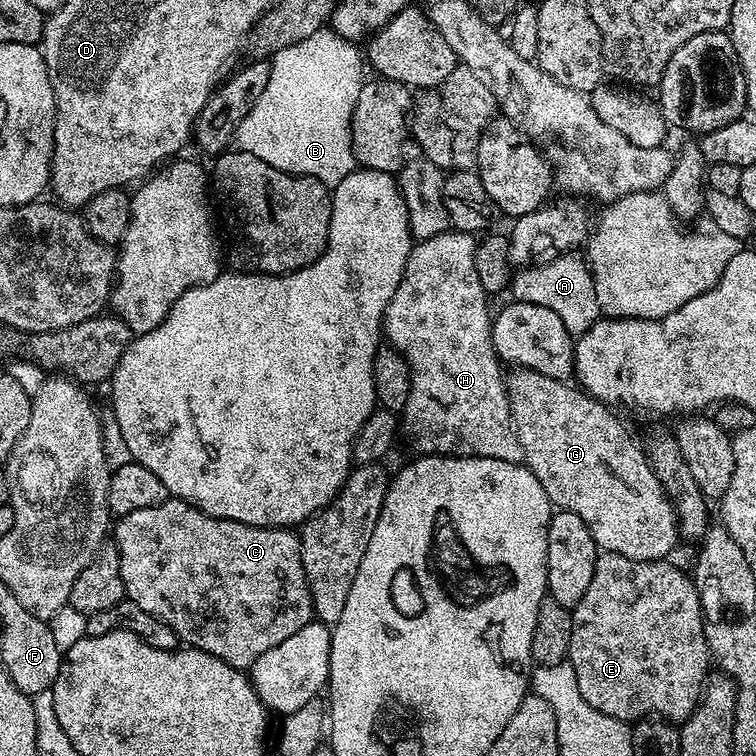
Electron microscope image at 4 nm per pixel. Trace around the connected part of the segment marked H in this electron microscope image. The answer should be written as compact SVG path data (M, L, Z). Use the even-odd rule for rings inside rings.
M447 230L438 233L428 240L413 243L412 253L408 255L406 270L402 274L402 282L398 282L398 290L394 290L394 298L386 306L384 315L383 335L391 347L396 348L406 358L410 370L410 398L406 398L406 406L402 413L402 432L408 435L408 440L417 449L417 453L426 456L473 456L474 458L498 458L502 462L521 463L524 451L516 437L516 427L510 414L510 402L508 401L508 385L505 373L500 373L502 361L496 354L496 348L492 344L493 313L488 313L489 293L485 292L482 282L478 282L478 270L474 266L474 254L476 253L477 237L471 232L458 232Z

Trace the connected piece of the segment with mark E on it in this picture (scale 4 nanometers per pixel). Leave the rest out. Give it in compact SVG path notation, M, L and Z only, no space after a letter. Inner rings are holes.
M613 552L597 555L589 589L578 606L571 611L567 661L574 666L582 698L600 713L623 721L650 713L661 719L683 722L700 701L712 660L704 636L701 602L695 581L670 563L672 562L665 559L625 558Z

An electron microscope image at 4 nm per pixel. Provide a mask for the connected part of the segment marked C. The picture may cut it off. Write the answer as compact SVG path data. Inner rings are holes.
M169 498L158 506L150 506L146 510L134 510L134 514L119 517L114 524L114 539L118 546L118 554L122 558L122 582L125 597L133 600L138 606L142 606L142 610L146 610L146 614L154 614L154 618L166 622L166 626L170 626L170 630L174 630L185 645L209 652L214 658L222 658L222 662L226 662L230 666L241 670L250 669L252 664L258 661L260 654L265 654L266 650L278 646L280 642L285 641L286 638L314 620L312 595L308 589L306 574L302 566L300 538L293 529L259 528L226 518L214 518L210 514L199 512L186 500Z

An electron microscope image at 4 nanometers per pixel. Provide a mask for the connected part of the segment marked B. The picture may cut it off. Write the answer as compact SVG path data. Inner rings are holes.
M321 30L310 34L310 38L302 38L302 42L294 42L294 46L286 46L282 50L278 50L270 60L272 69L270 70L270 82L266 82L266 90L262 90L258 102L254 102L254 106L250 106L250 114L246 114L246 118L242 118L242 122L238 126L234 141L235 147L246 154L254 154L254 158L262 158L262 162L266 162L278 170L289 172L295 176L312 176L318 182L329 186L342 182L342 178L346 178L346 174L355 172L358 165L356 151L352 149L352 111L358 102L358 94L366 83L366 75L364 76L366 60L361 49L359 52L356 48L359 47L353 41L342 38L338 33L331 30Z

